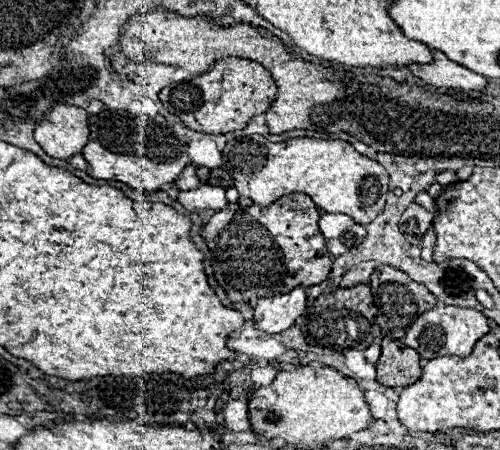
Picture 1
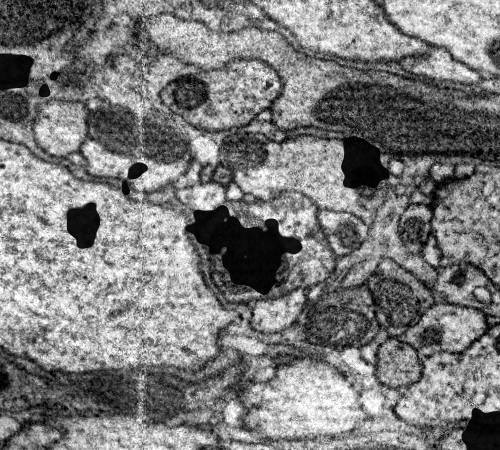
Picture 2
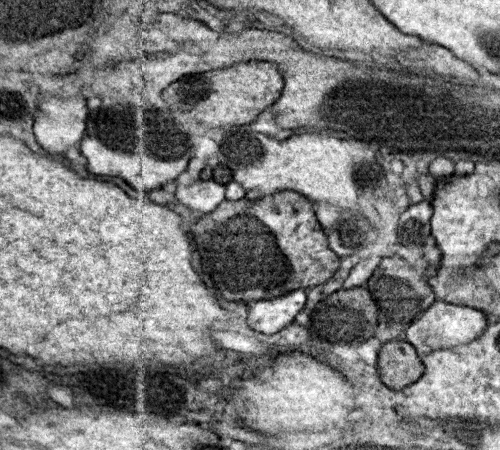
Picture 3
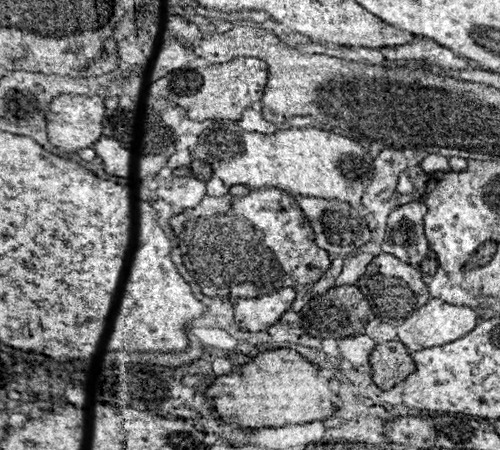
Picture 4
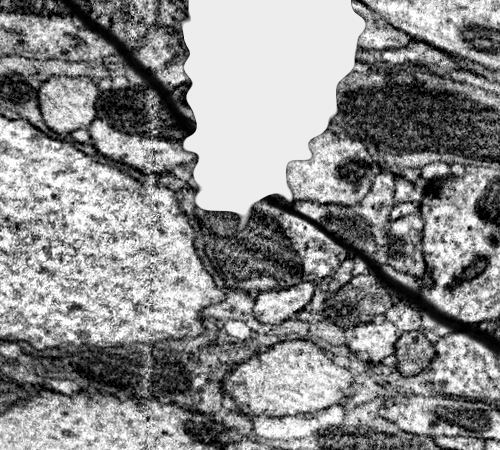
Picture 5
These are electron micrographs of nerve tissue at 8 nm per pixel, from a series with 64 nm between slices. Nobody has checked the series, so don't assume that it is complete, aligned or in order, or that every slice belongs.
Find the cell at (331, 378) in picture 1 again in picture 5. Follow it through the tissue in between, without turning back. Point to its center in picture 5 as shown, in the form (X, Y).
(293, 378)

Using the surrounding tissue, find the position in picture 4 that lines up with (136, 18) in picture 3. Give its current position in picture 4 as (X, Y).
(151, 21)

